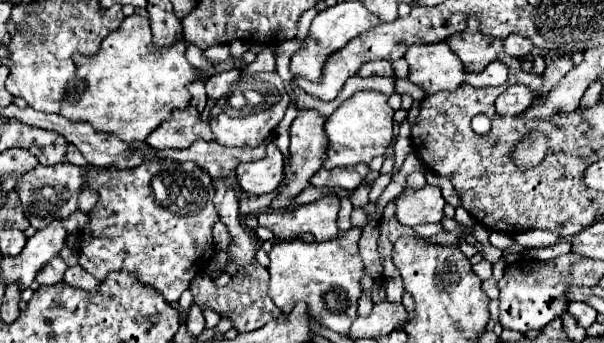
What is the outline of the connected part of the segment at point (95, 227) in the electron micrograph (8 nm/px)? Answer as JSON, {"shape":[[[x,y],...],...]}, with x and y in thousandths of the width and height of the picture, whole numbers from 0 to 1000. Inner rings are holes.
{"shape":[[[238,464],[222,493],[192,493],[192,487],[146,487],[142,493],[142,545],[159,557],[162,586],[146,621],[146,650],[129,679],[129,749],[132,773],[156,802],[162,819],[185,790],[209,784],[222,796],[232,825],[255,837],[262,854],[272,860],[278,883],[295,878],[298,860],[315,837],[315,819],[341,790],[341,773],[354,755],[354,703],[351,703],[351,662],[364,638],[354,609],[354,539],[351,516],[331,493],[318,469],[285,469],[285,464]],[[268,516],[275,528],[275,580],[262,586],[252,551],[252,528]]]}

